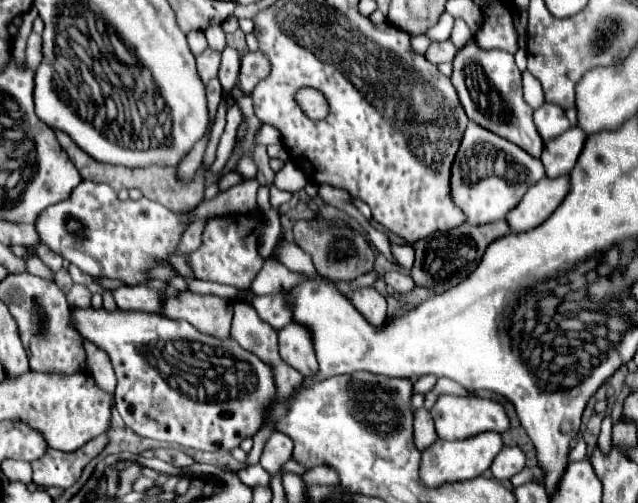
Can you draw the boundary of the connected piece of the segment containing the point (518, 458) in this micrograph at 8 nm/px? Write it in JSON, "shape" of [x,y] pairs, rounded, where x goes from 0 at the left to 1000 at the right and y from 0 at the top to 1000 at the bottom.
{"shape":[[[788,889],[776,909],[770,936],[779,956],[801,952],[823,928],[823,901],[813,889]]]}

